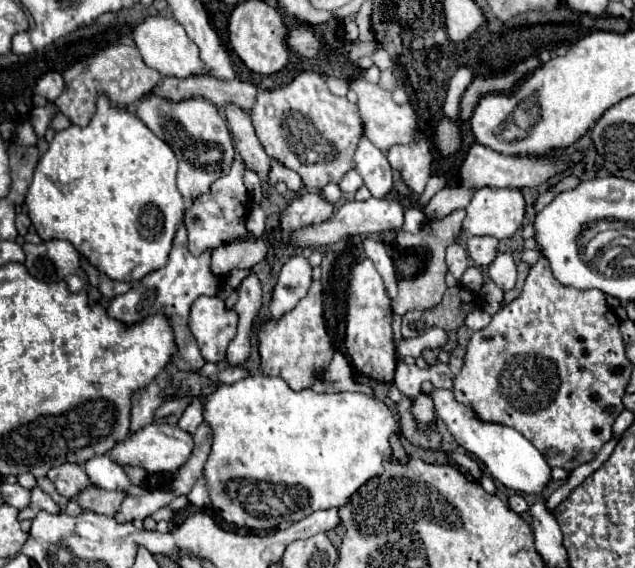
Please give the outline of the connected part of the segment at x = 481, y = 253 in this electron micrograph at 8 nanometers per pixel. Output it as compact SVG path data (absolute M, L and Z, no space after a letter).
M468 237L466 243L468 243L468 255L478 267L488 267L498 253L498 239L494 237Z

